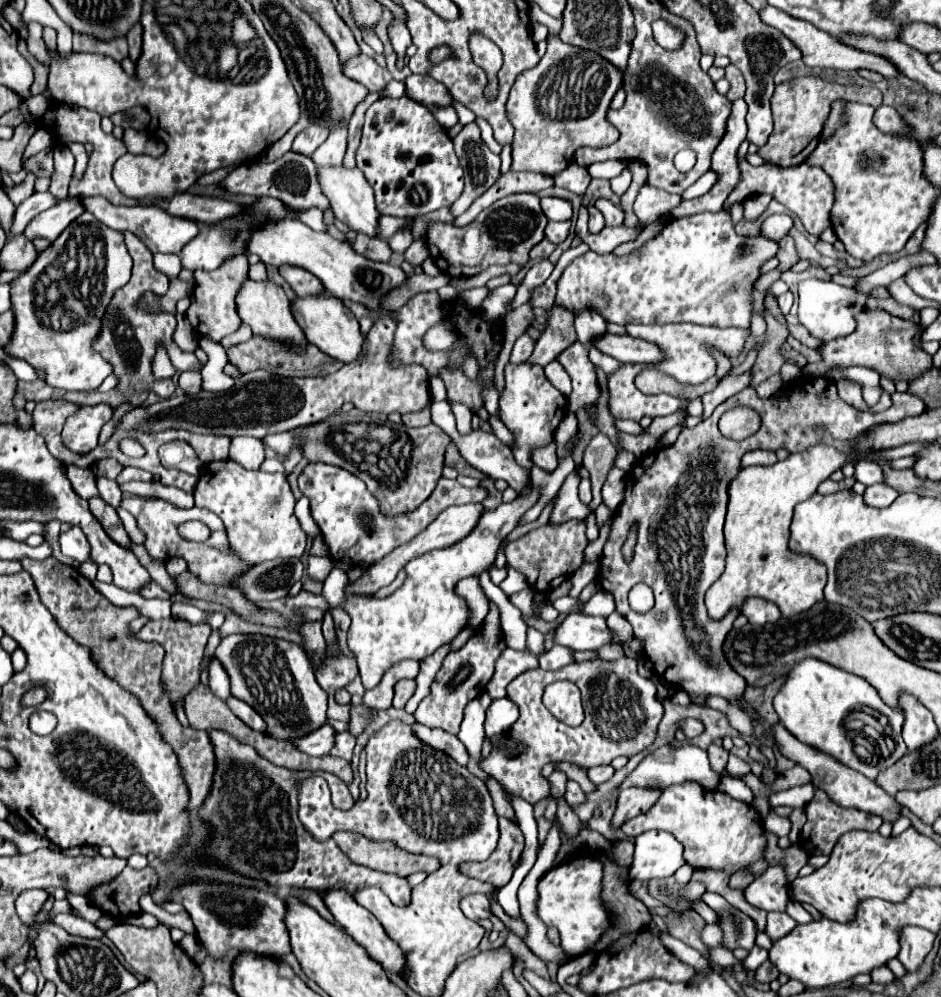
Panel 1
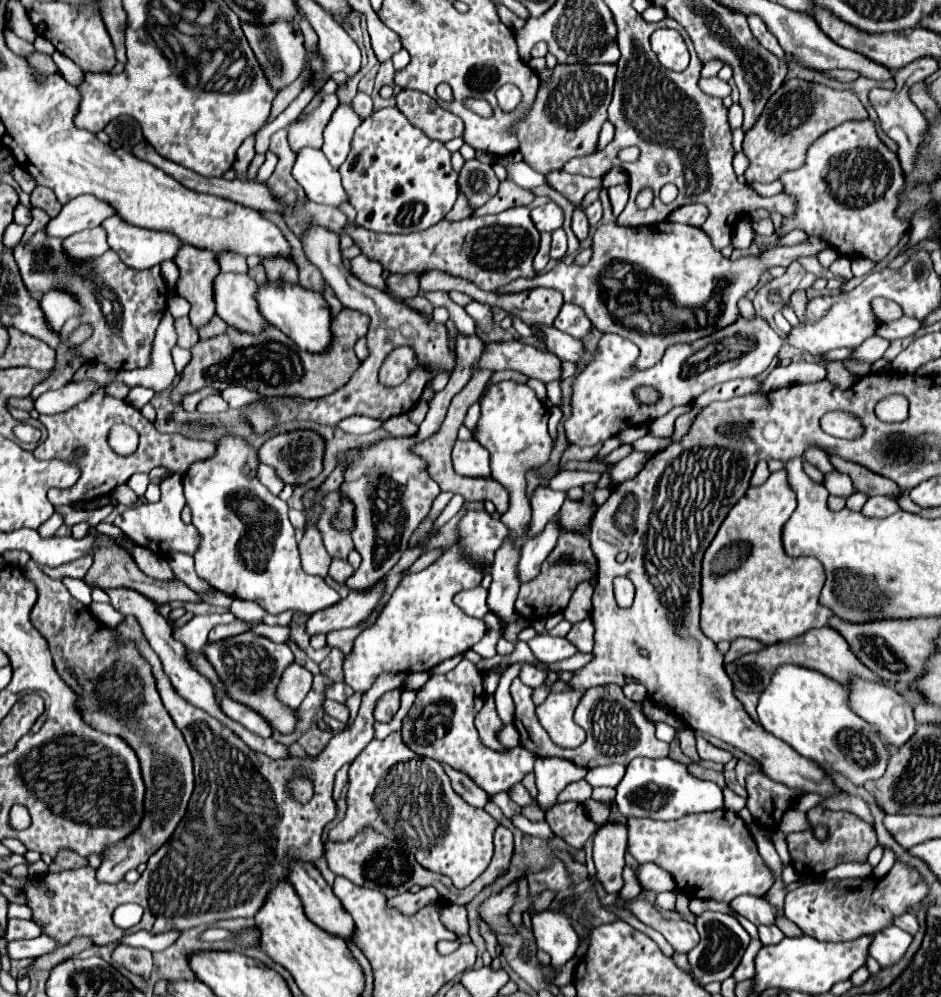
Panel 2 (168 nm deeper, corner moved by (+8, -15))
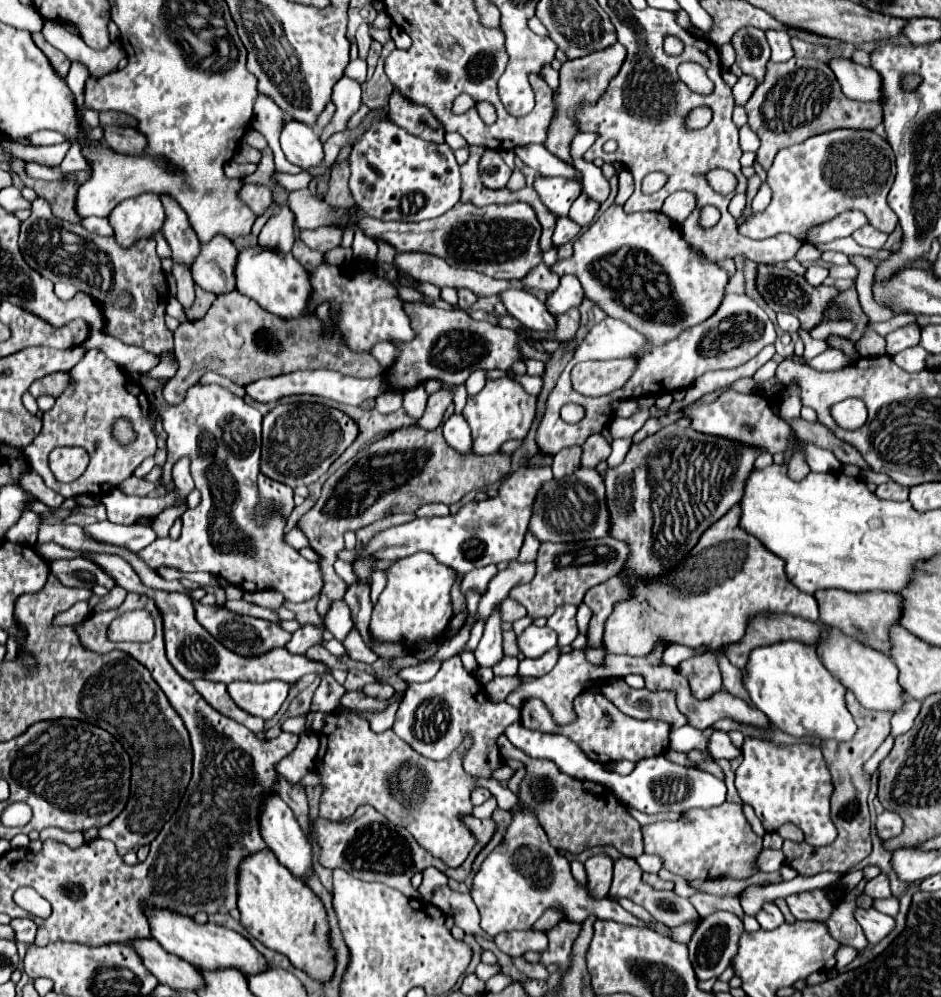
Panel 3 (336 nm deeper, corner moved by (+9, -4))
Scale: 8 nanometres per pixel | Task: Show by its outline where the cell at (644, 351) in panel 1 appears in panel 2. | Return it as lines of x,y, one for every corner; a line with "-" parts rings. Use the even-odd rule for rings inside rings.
538,325
540,333
542,333
542,341
546,345
546,349
550,353
554,353
556,357
560,357
562,361
572,361
576,363
582,353
584,353
584,345
578,339
572,339
570,335
558,331
556,327
548,327
548,325

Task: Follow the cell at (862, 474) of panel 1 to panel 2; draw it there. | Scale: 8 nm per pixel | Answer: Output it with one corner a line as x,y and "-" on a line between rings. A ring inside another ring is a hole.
830,471
824,473
824,487
830,491
830,495
840,495
840,497
850,497
854,493
854,485
848,479
848,475

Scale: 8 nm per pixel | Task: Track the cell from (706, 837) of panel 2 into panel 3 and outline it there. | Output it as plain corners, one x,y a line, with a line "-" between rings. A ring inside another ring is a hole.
723,802
707,810
687,810
679,820
653,822
641,826
645,854
655,854
663,860
663,868
691,880
735,878
747,880
759,872
757,858
763,850
761,836
751,830
751,824
741,812
741,804

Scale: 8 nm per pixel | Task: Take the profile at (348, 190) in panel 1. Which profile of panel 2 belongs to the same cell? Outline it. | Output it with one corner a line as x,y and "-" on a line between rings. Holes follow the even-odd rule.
300,149
296,153
292,175
304,187
306,197
314,203
340,205
342,201
348,201
348,195
344,195
340,173
332,169
320,149

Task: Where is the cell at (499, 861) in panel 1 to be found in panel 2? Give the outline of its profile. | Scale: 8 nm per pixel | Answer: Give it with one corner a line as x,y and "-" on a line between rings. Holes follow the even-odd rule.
498,825
496,833
494,833
494,857
488,865
488,869
476,879
472,881
468,887
464,889
458,889
452,885
452,881
444,875
438,875
438,873
432,873
428,869
424,869
412,853
408,853
406,849
402,849
394,839
388,839
386,835
374,831
372,827
366,827
364,833
348,839
346,843
334,843
334,841
328,841
326,845
326,851
324,851
324,857
328,861
328,867
332,873
336,875
342,875
346,879
350,879
354,885
360,885
360,887
368,887
368,889
378,889
382,891
388,899
390,897
396,897
400,893
406,893
412,885
420,885
420,887
436,887
438,893
448,901
448,903
456,903
456,905
466,905
474,899
476,893
480,893
486,885
490,885
498,875
502,875
506,869
508,869
508,863
510,863
510,857
512,857
512,849
514,849
514,843
512,843
512,833

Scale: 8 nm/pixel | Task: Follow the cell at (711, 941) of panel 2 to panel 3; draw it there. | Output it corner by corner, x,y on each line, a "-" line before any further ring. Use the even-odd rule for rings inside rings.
717,910
705,918
699,920
695,928
695,936
691,936
687,948
689,948
689,960
693,964
693,970
699,980
707,978
719,978
721,972
731,964
735,958
735,952
739,950
739,936
743,932
743,922
731,912

